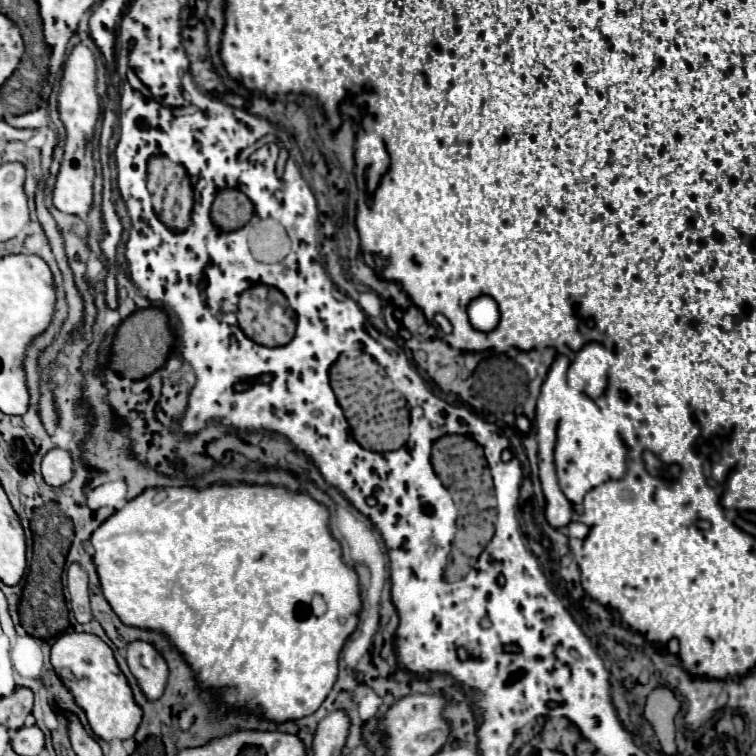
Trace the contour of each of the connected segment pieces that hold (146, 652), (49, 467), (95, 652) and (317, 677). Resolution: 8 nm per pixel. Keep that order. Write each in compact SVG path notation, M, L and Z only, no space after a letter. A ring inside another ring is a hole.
M136 640L128 644L126 662L146 700L158 700L168 678L168 666L162 654L154 650L154 646L150 646L148 642Z
M54 448L42 458L42 478L48 486L58 488L72 478L72 458L66 450Z
M86 632L64 634L52 644L50 662L62 684L74 696L76 706L84 710L88 726L100 740L128 740L134 736L142 720L142 710L134 702L132 690L124 674L120 672L112 648L108 644L104 644L98 636Z
M248 484L210 486L204 490L194 490L188 486L166 490L150 488L144 490L138 498L126 502L120 510L114 512L114 516L102 522L92 532L90 544L94 548L92 562L96 566L102 594L110 604L110 608L114 610L114 614L126 626L162 632L172 642L172 646L182 654L184 662L196 672L196 682L200 684L200 688L208 688L208 692L212 692L218 698L220 716L226 716L232 710L246 710L256 718L282 724L288 720L300 720L308 714L314 714L330 694L338 674L338 654L358 624L360 590L356 572L342 562L340 544L328 532L328 510L316 500L312 500L308 494L304 492L294 494L282 486L248 486ZM316 594L322 596L322 600L326 602L326 612L322 616L316 616L312 608L312 600Z

